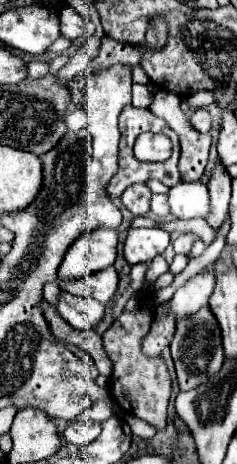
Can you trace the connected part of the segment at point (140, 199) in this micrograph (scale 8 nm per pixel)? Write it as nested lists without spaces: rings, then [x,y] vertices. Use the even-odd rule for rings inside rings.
[[[132,184],[132,188],[124,190],[120,200],[134,216],[144,216],[150,210],[150,206],[148,206],[150,196],[152,196],[152,192],[146,188],[146,184]]]

